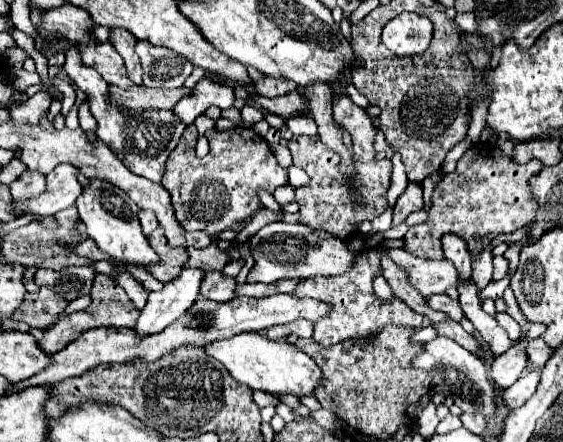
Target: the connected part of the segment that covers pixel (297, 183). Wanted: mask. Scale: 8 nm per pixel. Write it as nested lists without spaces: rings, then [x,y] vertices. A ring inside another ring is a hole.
[[[292,165],[288,169],[289,183],[296,189],[309,183],[308,175],[300,168]]]

